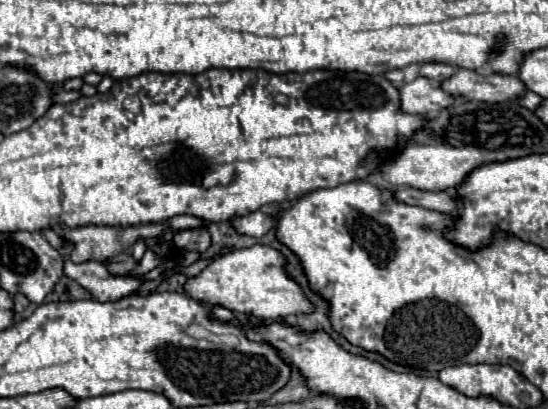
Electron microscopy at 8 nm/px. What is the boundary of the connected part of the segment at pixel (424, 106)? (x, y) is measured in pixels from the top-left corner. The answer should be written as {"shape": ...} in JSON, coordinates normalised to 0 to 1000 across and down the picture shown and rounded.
{"shape":[[[763,186],[752,200],[737,200],[730,210],[730,274],[755,284],[792,284],[807,264],[821,259],[828,244],[814,235],[803,215],[796,215],[781,191]]]}

